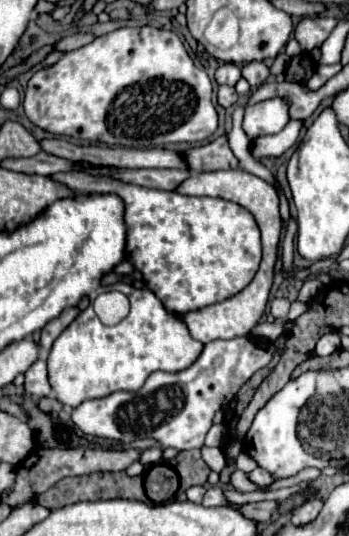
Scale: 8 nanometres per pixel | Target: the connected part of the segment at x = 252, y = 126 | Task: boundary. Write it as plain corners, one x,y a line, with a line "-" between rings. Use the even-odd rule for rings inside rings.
266,99
256,105
248,105
244,113
244,133
250,139
256,139
260,135
278,133
288,123
288,105
284,99

